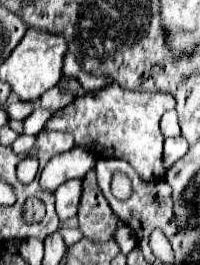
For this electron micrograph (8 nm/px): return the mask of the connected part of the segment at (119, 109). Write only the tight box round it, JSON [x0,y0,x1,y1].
[41,83,175,181]

